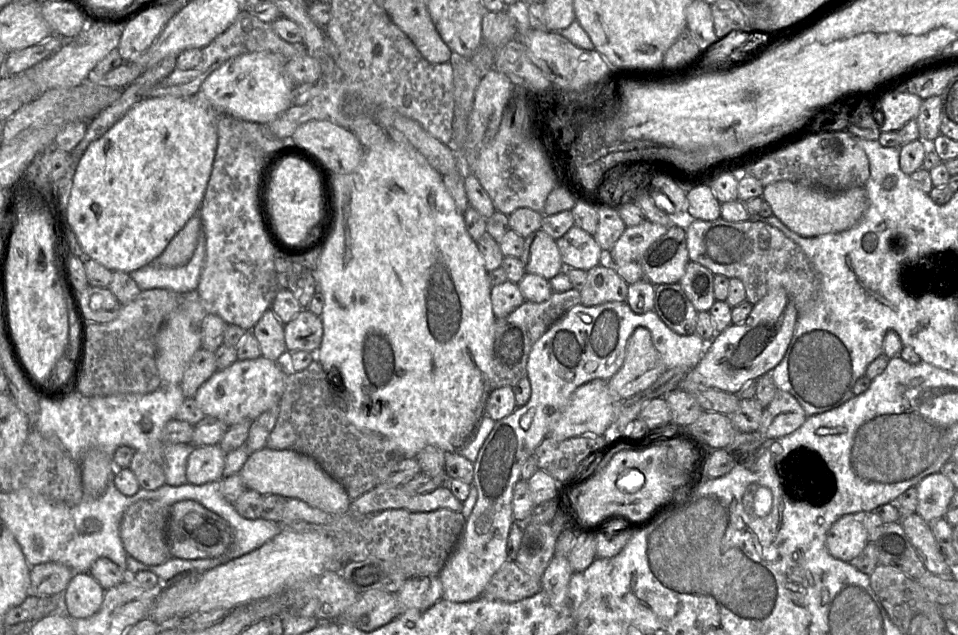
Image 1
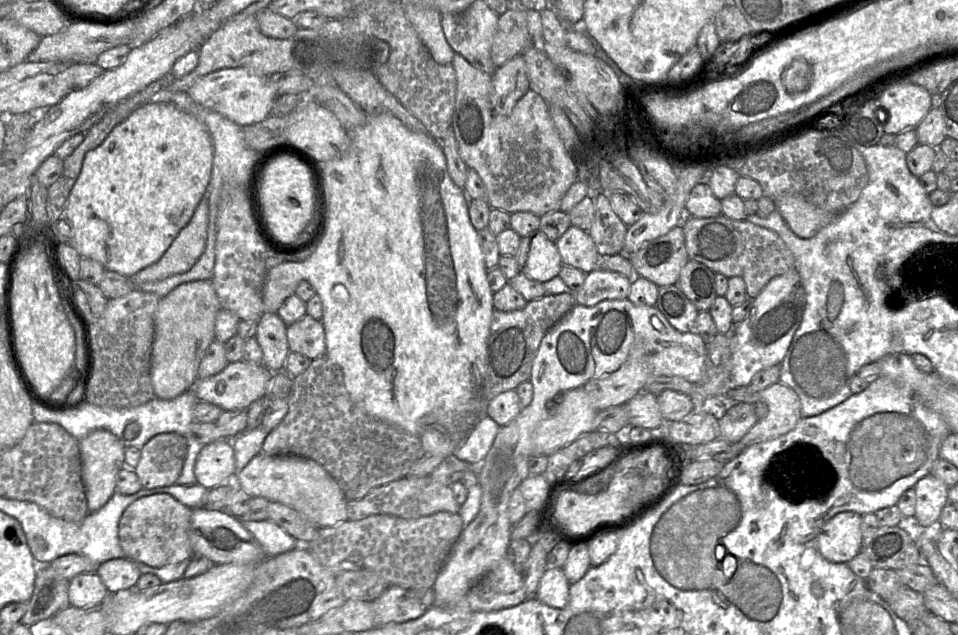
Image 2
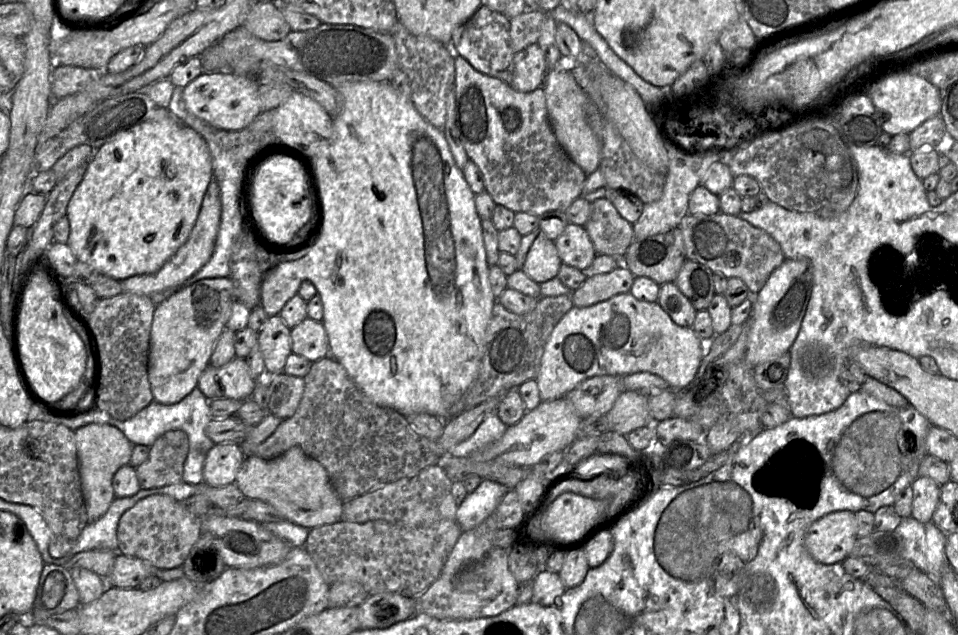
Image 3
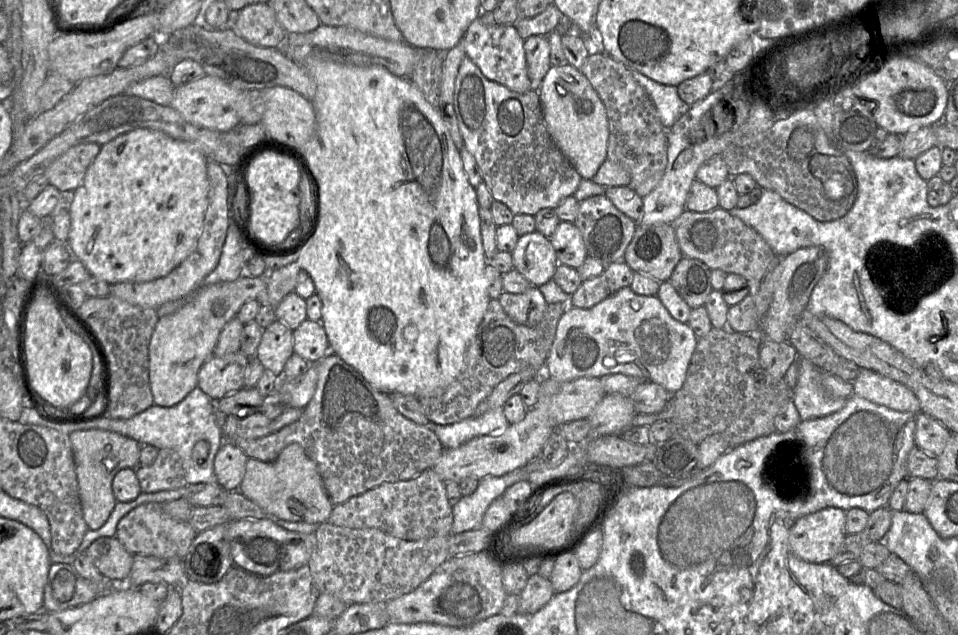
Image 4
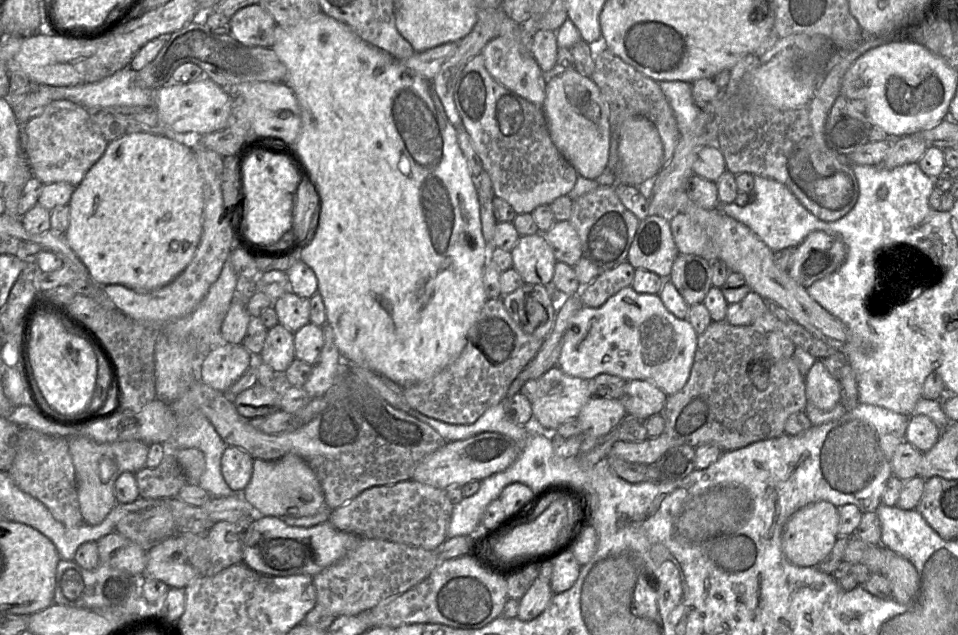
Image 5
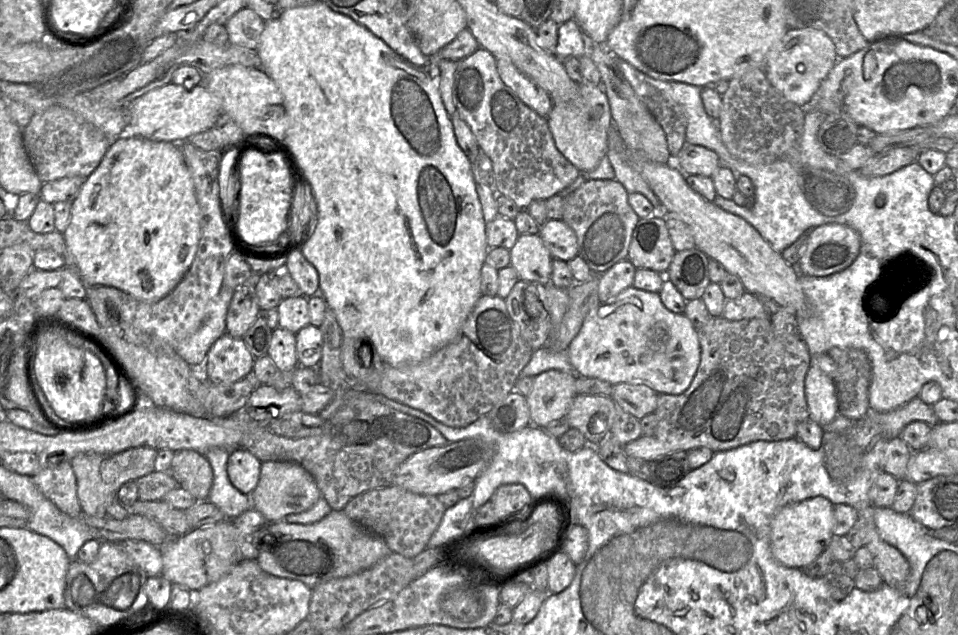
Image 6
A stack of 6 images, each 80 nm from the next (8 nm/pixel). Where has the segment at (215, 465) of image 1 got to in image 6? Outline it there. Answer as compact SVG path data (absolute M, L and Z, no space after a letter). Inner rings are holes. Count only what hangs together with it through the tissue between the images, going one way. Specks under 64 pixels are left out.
M246 449L231 450L227 460L227 474L232 485L242 494L250 495L259 482L261 463Z

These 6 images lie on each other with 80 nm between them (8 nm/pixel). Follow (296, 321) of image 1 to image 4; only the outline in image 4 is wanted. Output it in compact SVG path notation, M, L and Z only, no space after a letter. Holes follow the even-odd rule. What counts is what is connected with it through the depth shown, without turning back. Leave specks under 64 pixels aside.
M306 319L293 330L293 351L311 363L328 354L330 345L321 322Z

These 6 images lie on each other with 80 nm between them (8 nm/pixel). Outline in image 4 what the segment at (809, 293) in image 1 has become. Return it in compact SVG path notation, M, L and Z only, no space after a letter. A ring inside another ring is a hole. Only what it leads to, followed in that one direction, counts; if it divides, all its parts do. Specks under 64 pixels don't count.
M721 207L710 212L686 209L671 224L683 257L698 259L711 270L720 269L727 274L739 274L748 280L750 294L755 296L758 293L760 282L771 270L771 262L777 255L756 230Z

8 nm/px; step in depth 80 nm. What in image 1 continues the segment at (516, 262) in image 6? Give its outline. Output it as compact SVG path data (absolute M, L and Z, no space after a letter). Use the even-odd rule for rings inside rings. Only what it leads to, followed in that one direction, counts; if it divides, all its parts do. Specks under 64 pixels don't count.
M542 229L532 232L525 238L520 259L526 273L536 274L547 280L565 268L556 240Z

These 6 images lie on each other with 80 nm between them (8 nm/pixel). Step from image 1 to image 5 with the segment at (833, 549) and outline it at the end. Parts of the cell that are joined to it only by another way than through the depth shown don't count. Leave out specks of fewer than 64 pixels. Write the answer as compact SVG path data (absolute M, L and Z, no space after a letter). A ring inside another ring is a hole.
M818 501L800 508L786 521L781 534L781 548L790 563L816 567L832 551L838 539L838 508L827 501Z

